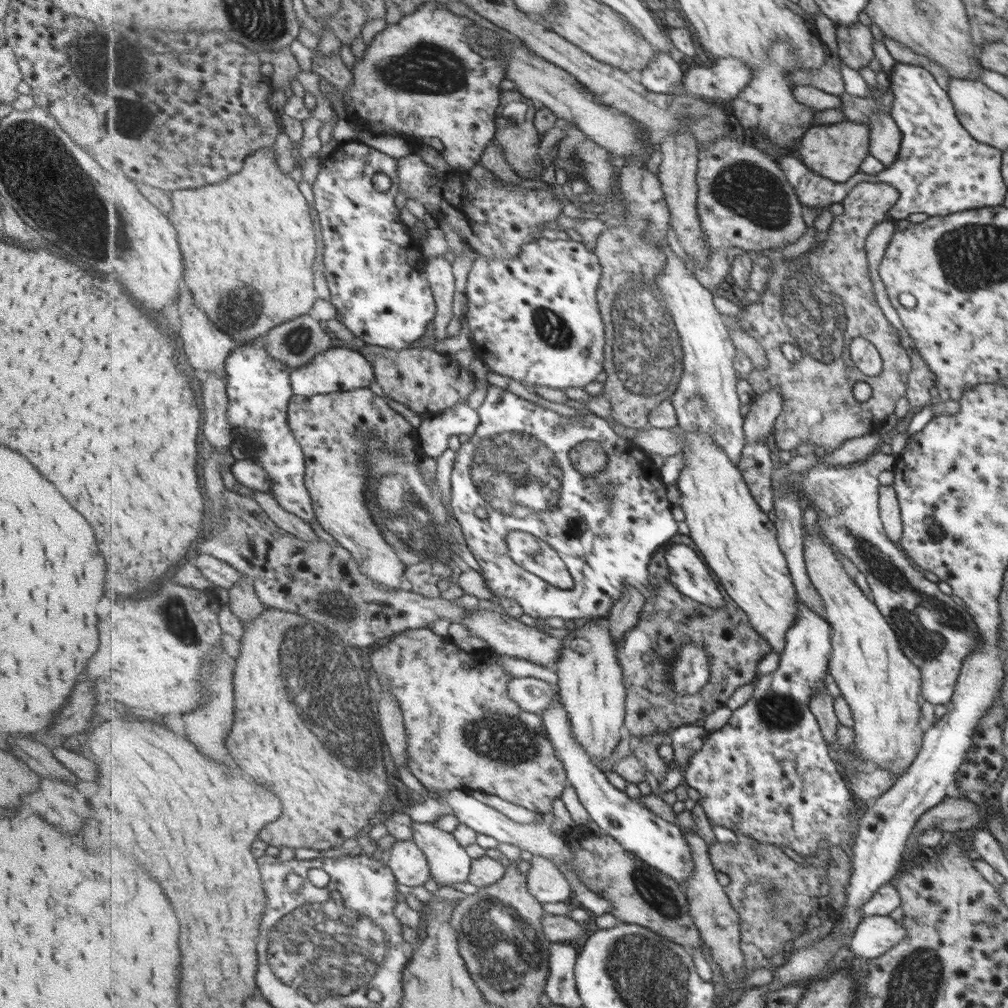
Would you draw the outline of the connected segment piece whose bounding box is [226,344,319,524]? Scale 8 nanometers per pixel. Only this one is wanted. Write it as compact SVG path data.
M240 344L226 360L226 380L229 397L228 422L234 426L238 434L251 438L248 446L249 459L263 465L269 478L274 480L270 493L279 501L279 504L289 512L299 515L305 522L318 522L314 509L314 502L310 490L306 485L306 456L300 442L295 438L288 421L290 400L295 395L291 382L292 369L284 362L272 357L265 346L258 347L250 344Z

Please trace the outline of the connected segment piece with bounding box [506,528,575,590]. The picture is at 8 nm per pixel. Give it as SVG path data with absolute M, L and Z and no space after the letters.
M517 528L507 535L506 541L519 566L563 590L574 587L575 580L566 562L548 542Z

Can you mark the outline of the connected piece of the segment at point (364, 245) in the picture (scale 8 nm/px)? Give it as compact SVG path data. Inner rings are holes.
M351 140L341 144L339 150L334 152L327 160L323 160L321 163L321 169L319 170L318 176L312 186L314 192L314 202L315 209L320 217L322 239L324 241L323 262L325 270L325 278L327 280L327 285L330 291L330 301L338 308L338 313L341 318L338 321L341 322L350 332L362 339L367 345L377 345L380 347L402 350L410 348L411 344L415 340L419 340L429 324L433 323L436 318L436 298L433 298L433 291L430 285L430 279L428 279L428 274L426 271L427 261L421 252L420 241L415 241L414 238L409 233L409 227L407 227L401 220L399 220L399 210L397 210L397 194L399 194L399 171L398 171L398 159L393 158L384 154L371 146L367 146L365 143L361 143L359 140ZM377 173L387 174L393 178L393 194L387 194L375 190L373 186L373 176Z

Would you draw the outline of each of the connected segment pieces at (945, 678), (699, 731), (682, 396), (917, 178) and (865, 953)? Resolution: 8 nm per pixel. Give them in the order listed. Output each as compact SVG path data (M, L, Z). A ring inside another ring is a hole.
M882 453L871 455L861 463L851 464L851 468L837 468L819 462L800 472L798 496L801 496L805 506L813 506L814 510L817 510L818 526L821 527L826 540L845 556L855 571L865 576L871 598L889 628L895 633L903 656L909 659L913 666L917 666L921 674L923 699L933 706L946 706L953 697L953 684L956 684L955 678L958 678L962 670L962 662L971 657L971 652L977 653L977 646L981 642L978 642L978 630L968 612L953 602L950 595L943 594L935 583L929 582L915 568L911 568L905 554L897 550L893 542L887 540L884 528L881 528L877 514L877 474L883 470L891 471L894 466L894 458Z
M683 726L673 730L670 744L674 750L674 758L667 773L667 778L659 783L661 793L674 791L679 784L686 784L685 767L690 764L690 758L701 751L707 741L708 731L704 726Z
M667 242L663 251L667 254L667 264L656 278L656 285L666 298L667 309L671 310L672 318L675 318L683 350L686 351L687 370L682 374L679 392L675 393L671 400L678 411L678 422L682 432L652 428L628 440L635 441L636 445L642 446L643 450L661 460L685 454L684 444L689 434L707 433L739 466L743 449L747 445L745 417L741 416L742 399L738 393L740 375L733 366L733 360L740 354L739 349L733 342L721 312L713 304L715 293L699 282L691 266L685 263L681 256L677 256Z
M897 61L887 77L887 91L892 94L889 115L901 133L894 163L884 167L879 174L868 175L859 171L846 182L835 183L813 173L799 159L782 155L779 166L782 166L790 186L798 192L803 206L820 213L821 208L840 204L847 192L859 182L885 182L897 188L898 201L887 214L892 222L905 220L914 213L928 217L946 216L961 210L981 209L981 206L999 207L999 204L1003 204L1003 194L1007 188L1001 182L1002 151L971 138L958 121L948 93L935 83L933 76L923 67Z
M871 915L861 918L846 945L855 956L872 959L895 947L905 934L906 928L901 920Z

